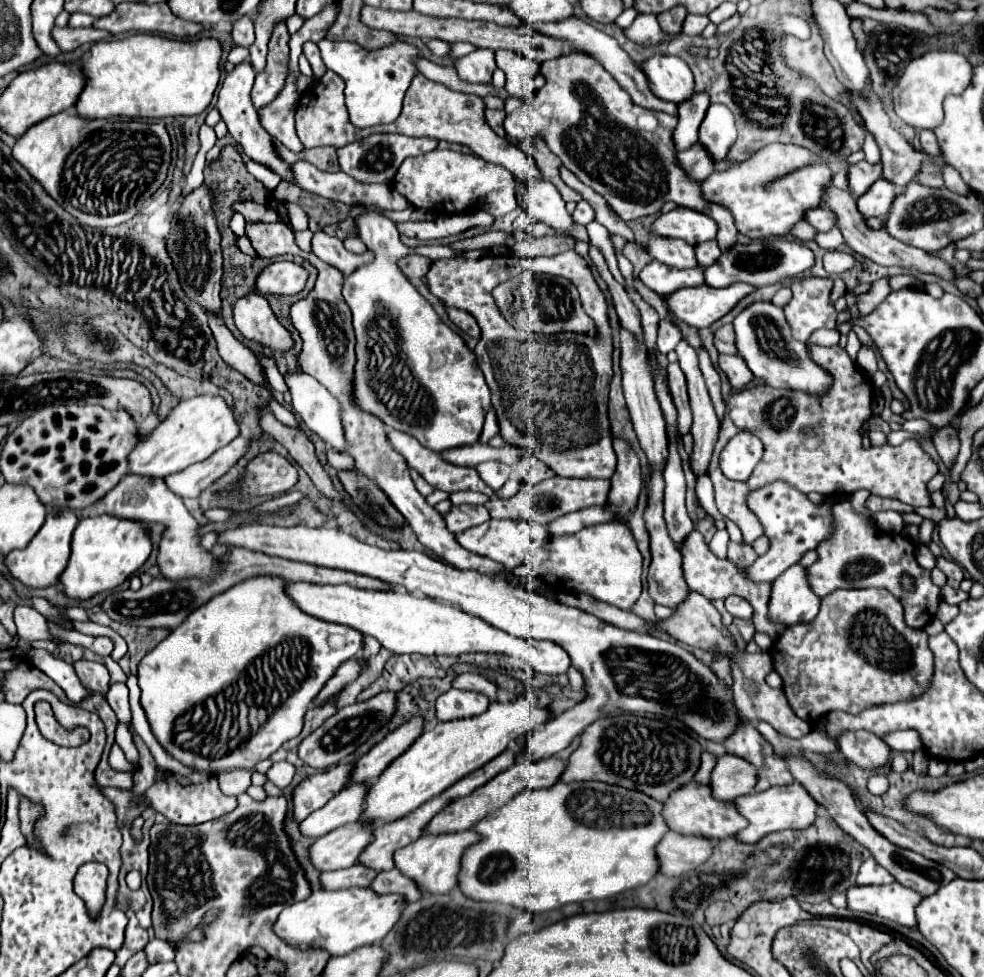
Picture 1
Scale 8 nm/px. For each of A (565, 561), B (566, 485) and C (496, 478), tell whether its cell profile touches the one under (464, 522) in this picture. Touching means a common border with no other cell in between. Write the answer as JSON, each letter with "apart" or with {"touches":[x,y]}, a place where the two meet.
{"A":"apart","B":{"touches":[487,511]},"C":"apart"}

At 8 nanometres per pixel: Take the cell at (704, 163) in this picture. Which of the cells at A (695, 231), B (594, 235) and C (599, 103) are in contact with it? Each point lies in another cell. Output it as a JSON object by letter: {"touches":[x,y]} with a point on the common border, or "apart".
{"A":"apart","B":"apart","C":{"touches":[684,171]}}

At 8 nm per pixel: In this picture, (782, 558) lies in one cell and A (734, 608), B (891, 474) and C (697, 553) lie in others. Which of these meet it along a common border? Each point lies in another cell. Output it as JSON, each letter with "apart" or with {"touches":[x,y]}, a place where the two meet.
{"A":"apart","B":{"touches":[764,485]},"C":{"touches":[755,581]}}

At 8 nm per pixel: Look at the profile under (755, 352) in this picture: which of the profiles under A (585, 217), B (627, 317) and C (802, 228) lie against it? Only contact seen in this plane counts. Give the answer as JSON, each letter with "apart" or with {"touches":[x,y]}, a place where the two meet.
{"A":"apart","B":"apart","C":"apart"}

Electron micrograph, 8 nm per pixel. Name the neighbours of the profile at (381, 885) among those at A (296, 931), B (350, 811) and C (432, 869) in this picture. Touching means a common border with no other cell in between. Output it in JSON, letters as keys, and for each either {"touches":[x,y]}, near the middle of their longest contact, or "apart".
{"A":{"touches":[389,893]},"B":"apart","C":{"touches":[409,877]}}

